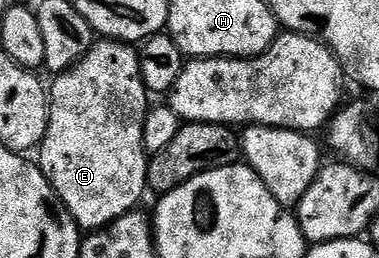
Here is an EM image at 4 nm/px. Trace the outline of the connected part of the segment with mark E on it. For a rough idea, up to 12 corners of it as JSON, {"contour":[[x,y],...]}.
{"contour":[[139,52],[49,84],[37,163],[85,232],[147,192]]}

